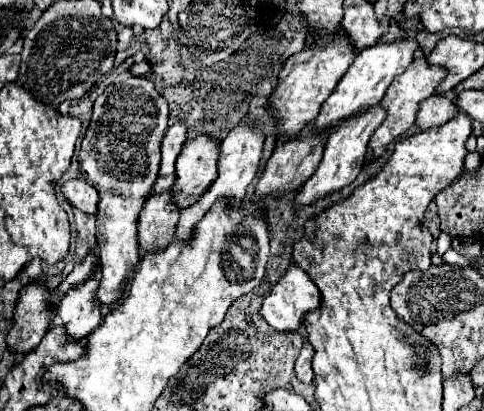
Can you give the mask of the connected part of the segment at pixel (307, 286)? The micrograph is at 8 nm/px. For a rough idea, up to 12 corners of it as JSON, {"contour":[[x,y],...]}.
{"contour":[[291,266],[263,300],[277,332],[299,330],[321,304],[307,272]]}

